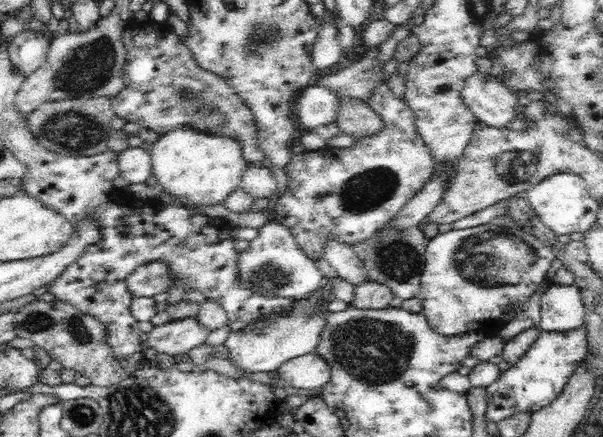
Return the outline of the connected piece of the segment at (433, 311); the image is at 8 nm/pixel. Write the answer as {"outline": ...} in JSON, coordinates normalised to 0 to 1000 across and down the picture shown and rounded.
{"outline":[[[813,515],[748,524],[710,549],[706,563],[697,668],[690,677],[700,691],[700,716],[718,757],[733,769],[756,769],[798,755],[816,741],[834,746],[871,709],[871,691],[900,645],[914,600],[920,595],[915,565],[897,554],[884,529],[862,519],[813,519]]]}

